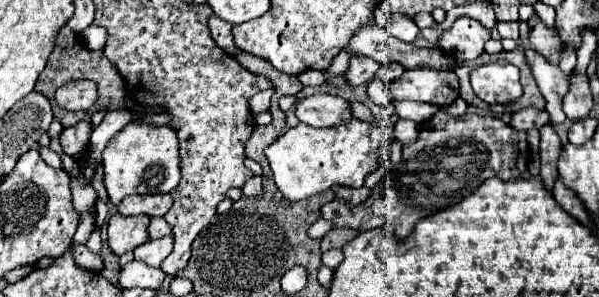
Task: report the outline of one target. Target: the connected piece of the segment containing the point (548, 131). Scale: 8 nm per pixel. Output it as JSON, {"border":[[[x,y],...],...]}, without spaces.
{"border":[[[545,125],[541,131],[541,181],[551,193],[557,181],[557,161],[561,155],[561,141],[551,125]]]}

